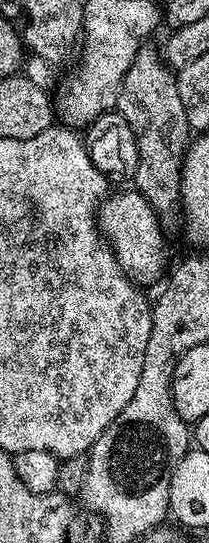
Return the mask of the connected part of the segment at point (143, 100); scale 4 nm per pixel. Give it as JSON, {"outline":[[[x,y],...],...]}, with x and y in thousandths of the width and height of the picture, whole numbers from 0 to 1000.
{"outline":[[[699,85],[627,114],[627,129],[598,133],[579,153],[579,169],[560,175],[555,204],[627,232],[627,247],[646,247],[646,269],[665,269],[665,298],[636,322],[632,337],[651,352],[703,365],[722,381],[756,392],[789,394],[804,383],[847,383],[866,365],[866,315],[885,304],[885,280],[914,263],[914,238],[895,225],[895,203],[876,203],[876,188],[856,180],[856,158],[833,127],[789,116],[775,98],[751,96],[727,85]]]}

